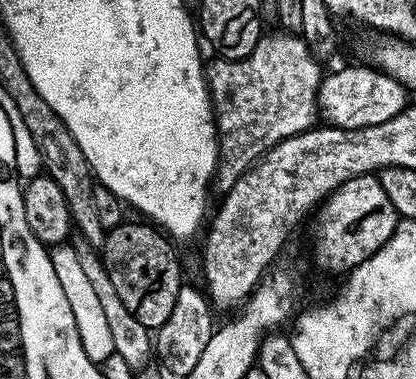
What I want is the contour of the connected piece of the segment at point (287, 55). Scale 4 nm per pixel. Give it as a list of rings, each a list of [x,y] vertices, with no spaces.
[[[264,34],[259,37],[257,46],[243,60],[224,60],[215,58],[205,68],[207,90],[211,98],[211,106],[217,117],[217,139],[219,141],[219,159],[215,165],[213,188],[219,194],[225,194],[247,173],[268,150],[275,147],[290,136],[298,136],[308,131],[316,123],[316,96],[321,81],[320,61],[312,56],[307,44],[298,35]]]

